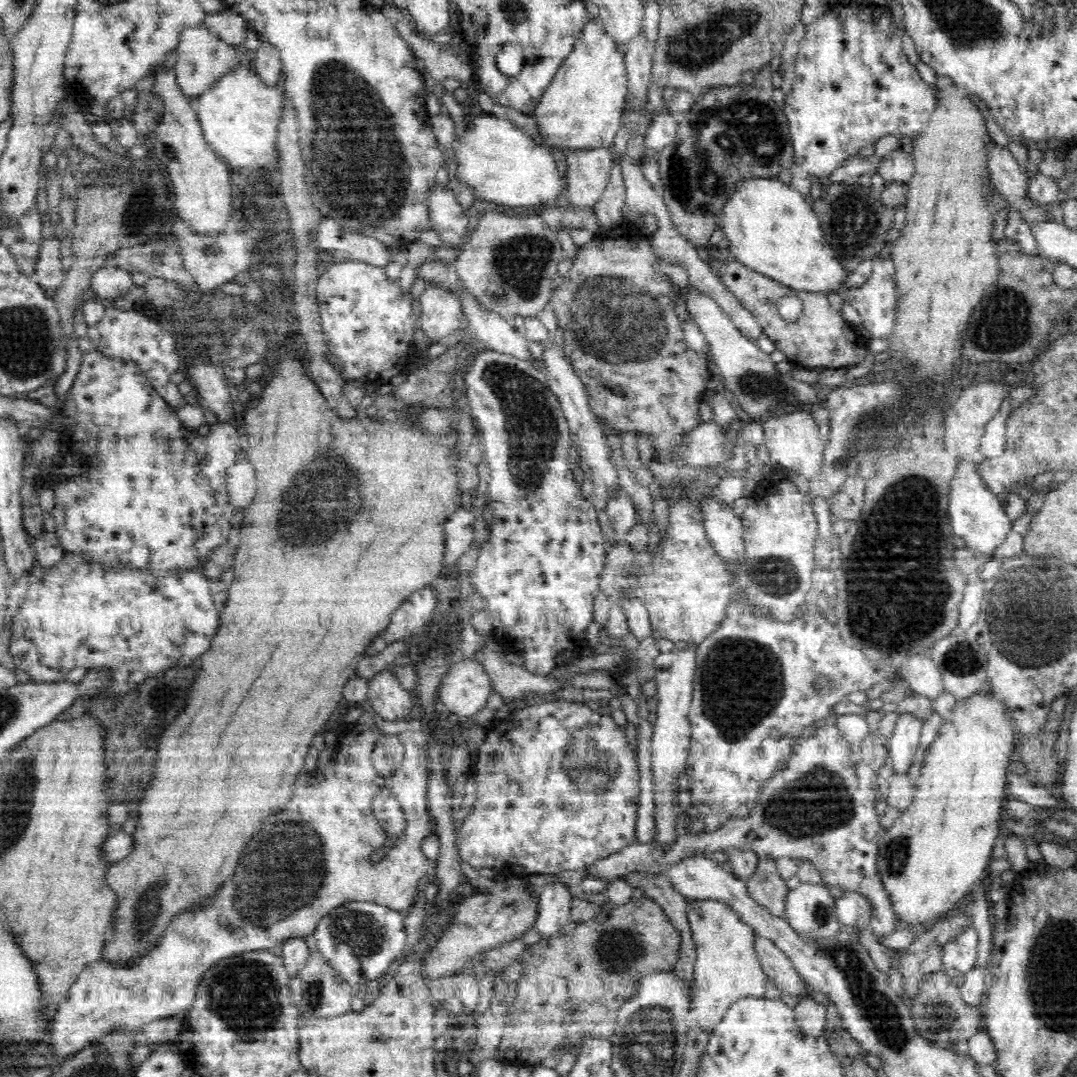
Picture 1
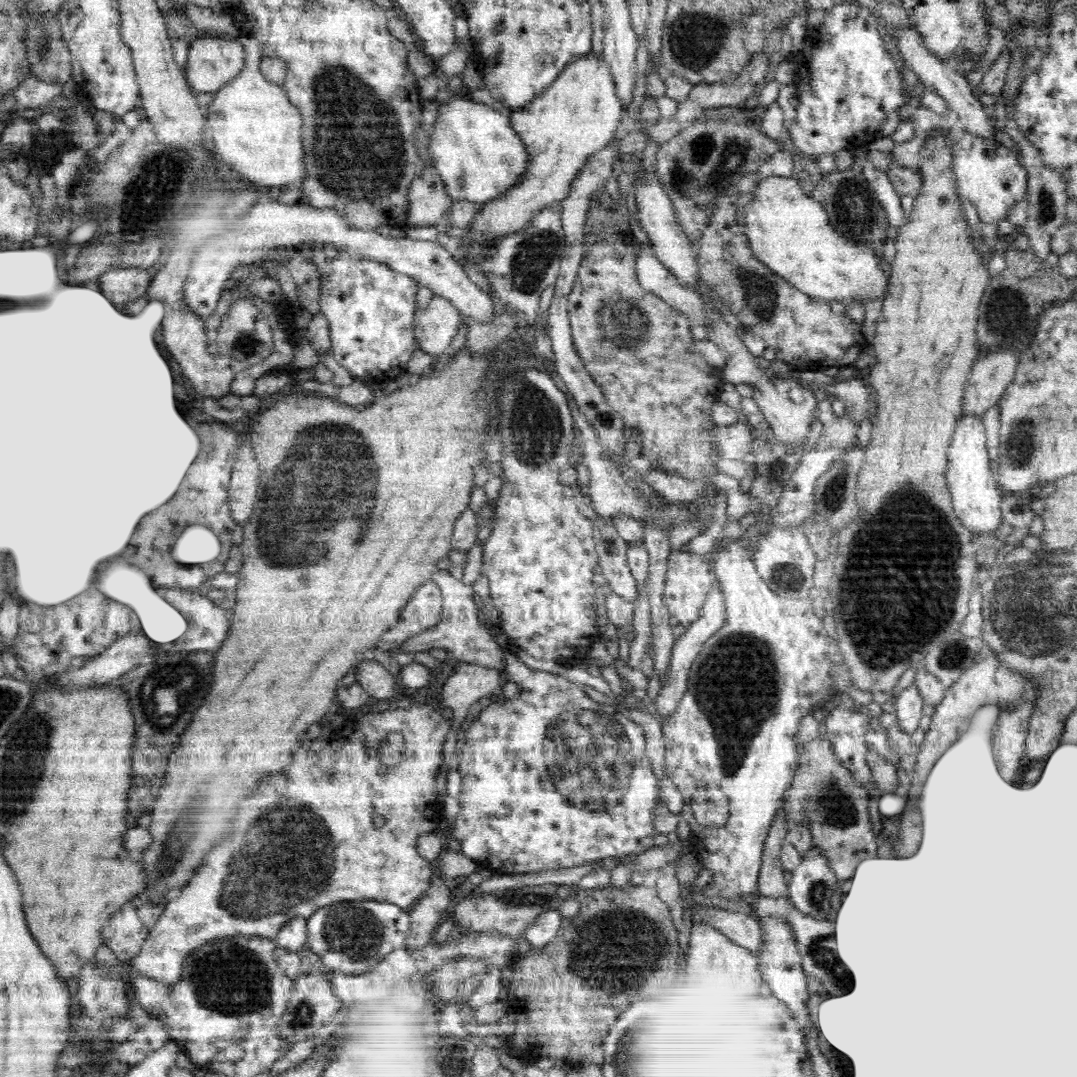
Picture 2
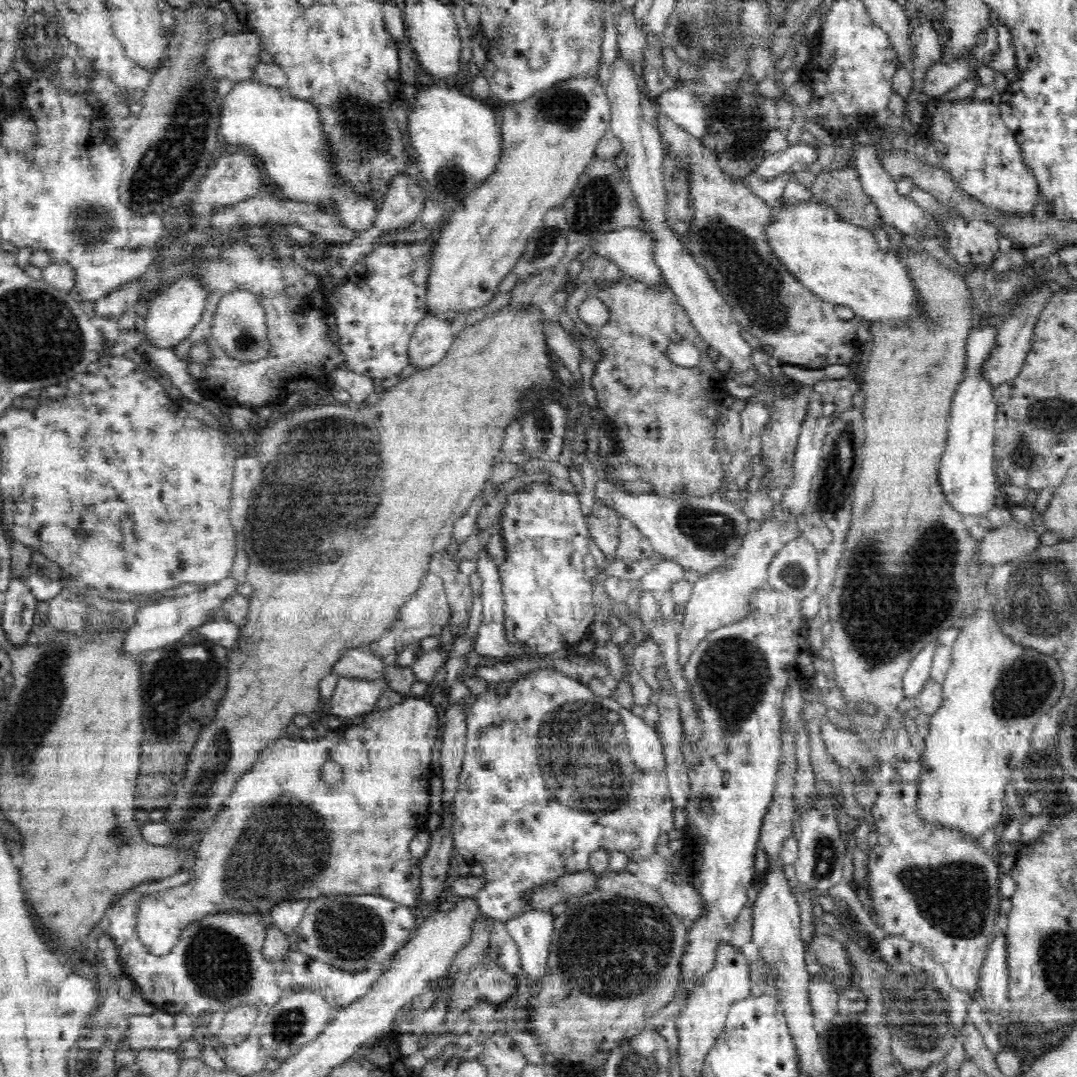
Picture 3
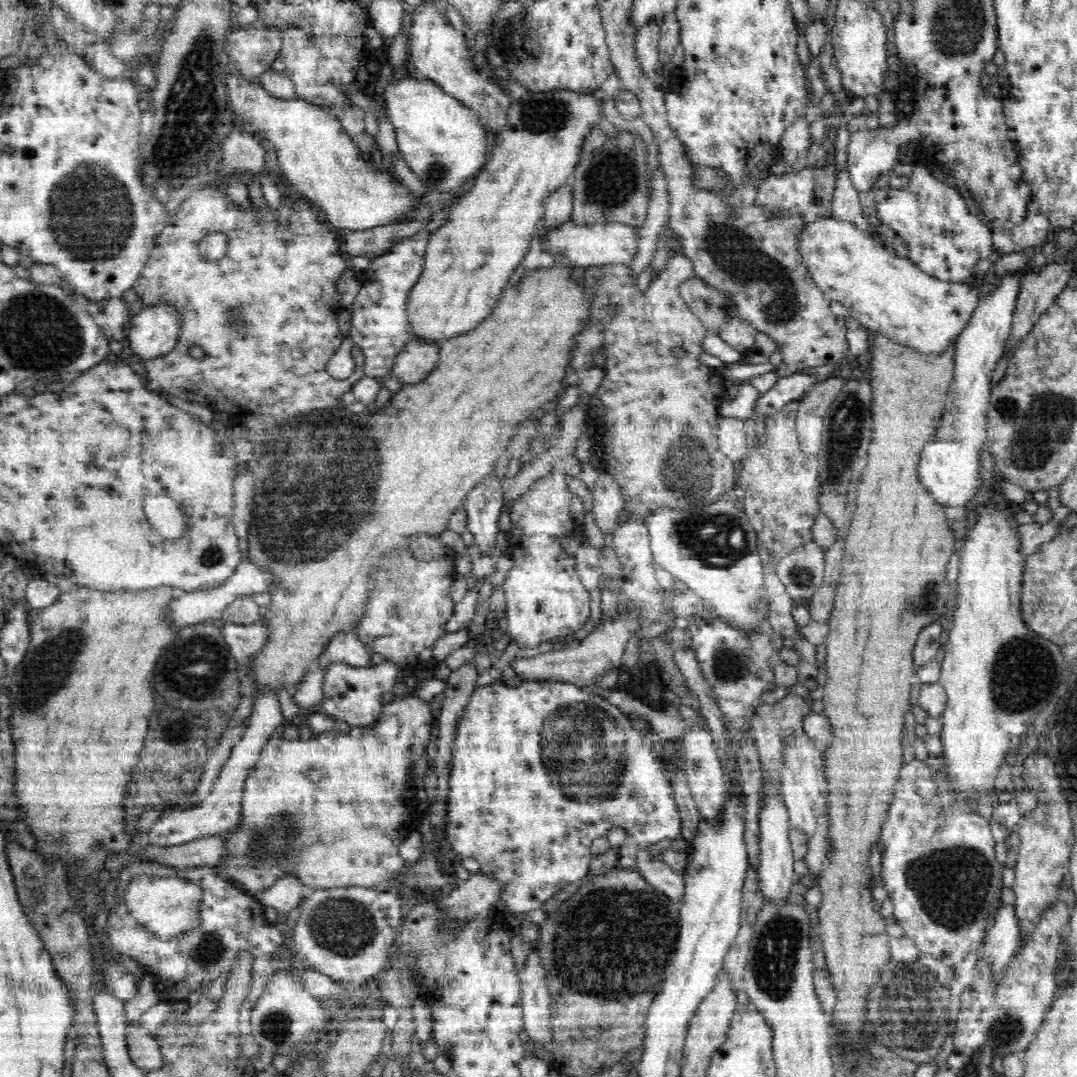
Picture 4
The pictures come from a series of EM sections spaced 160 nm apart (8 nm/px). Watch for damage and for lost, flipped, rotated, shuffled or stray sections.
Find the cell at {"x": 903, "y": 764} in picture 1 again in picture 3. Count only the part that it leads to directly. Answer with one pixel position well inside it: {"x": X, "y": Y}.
{"x": 919, "y": 673}

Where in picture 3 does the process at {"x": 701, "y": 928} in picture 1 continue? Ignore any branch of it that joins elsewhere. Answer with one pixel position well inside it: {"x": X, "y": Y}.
{"x": 699, "y": 1026}

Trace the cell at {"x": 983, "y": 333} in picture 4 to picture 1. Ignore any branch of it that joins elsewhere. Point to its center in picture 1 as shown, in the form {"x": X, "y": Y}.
{"x": 977, "y": 516}

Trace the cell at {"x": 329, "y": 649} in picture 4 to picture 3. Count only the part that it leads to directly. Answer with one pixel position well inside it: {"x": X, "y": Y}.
{"x": 359, "y": 663}

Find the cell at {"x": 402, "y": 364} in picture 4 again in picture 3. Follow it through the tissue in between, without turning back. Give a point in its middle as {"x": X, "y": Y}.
{"x": 433, "y": 338}

